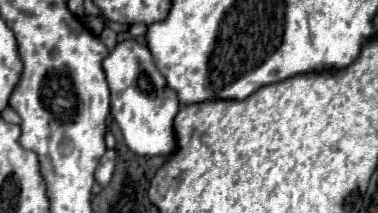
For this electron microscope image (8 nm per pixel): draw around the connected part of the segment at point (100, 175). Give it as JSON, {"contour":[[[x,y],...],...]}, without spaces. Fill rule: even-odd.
{"contour":[[[107,149],[105,155],[101,157],[97,169],[95,169],[95,179],[105,187],[109,181],[111,181],[111,175],[113,175],[113,165],[115,165],[115,151],[113,149]]]}

